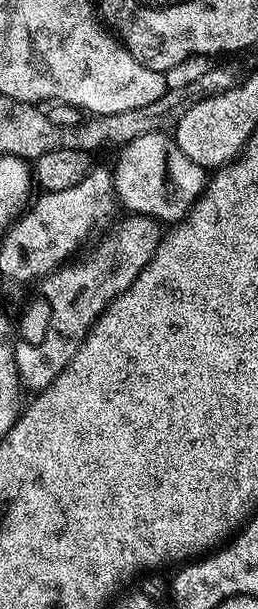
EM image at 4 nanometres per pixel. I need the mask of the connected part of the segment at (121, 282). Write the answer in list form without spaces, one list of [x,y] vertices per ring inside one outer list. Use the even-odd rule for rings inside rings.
[[[130,215],[127,221],[120,226],[115,236],[111,237],[103,246],[103,253],[95,256],[84,266],[82,276],[79,272],[67,272],[64,276],[55,274],[51,279],[51,292],[107,292],[107,297],[113,301],[120,296],[149,266],[153,254],[157,250],[161,239],[161,225],[157,220],[147,216]],[[111,272],[111,277],[107,277]]]

